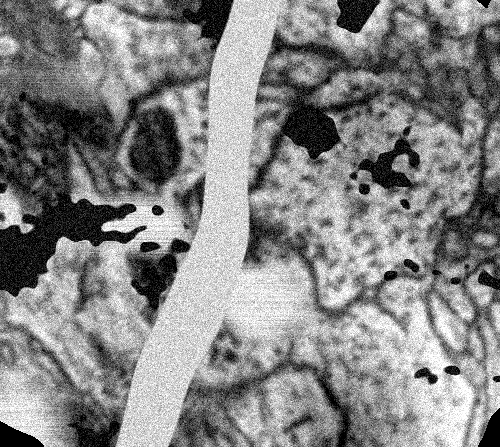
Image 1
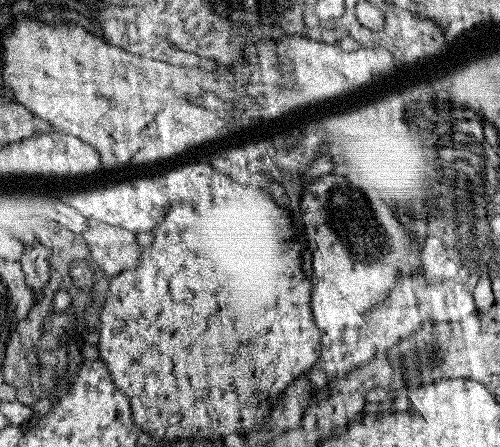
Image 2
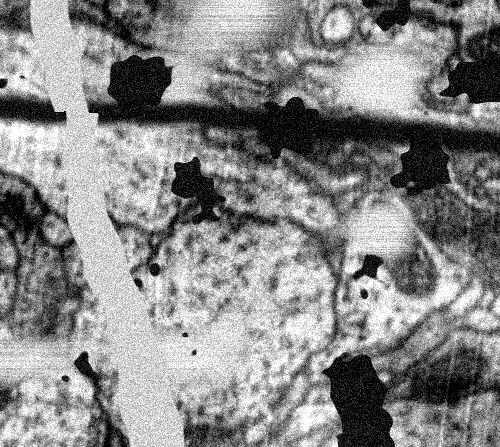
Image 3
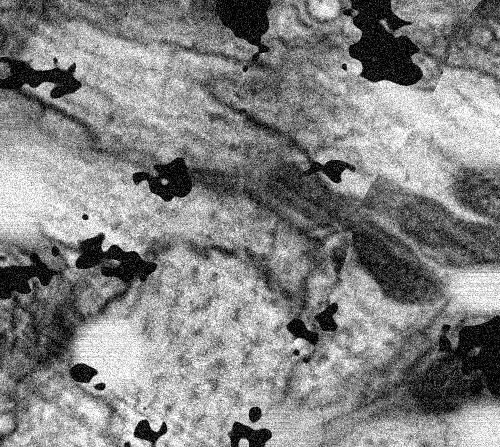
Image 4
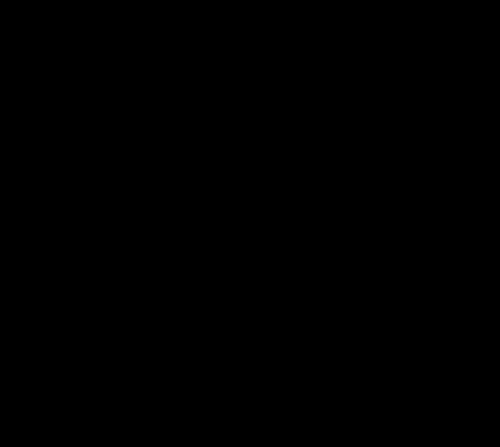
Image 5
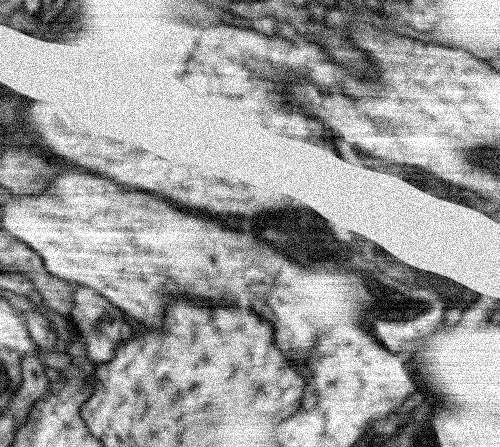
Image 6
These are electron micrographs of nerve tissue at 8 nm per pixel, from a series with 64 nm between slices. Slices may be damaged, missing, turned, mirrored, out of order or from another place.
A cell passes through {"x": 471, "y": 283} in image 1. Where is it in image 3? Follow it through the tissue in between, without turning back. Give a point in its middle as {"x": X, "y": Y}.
{"x": 5, "y": 283}

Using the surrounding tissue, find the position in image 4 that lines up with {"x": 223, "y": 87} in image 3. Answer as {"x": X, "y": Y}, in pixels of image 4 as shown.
{"x": 200, "y": 71}

